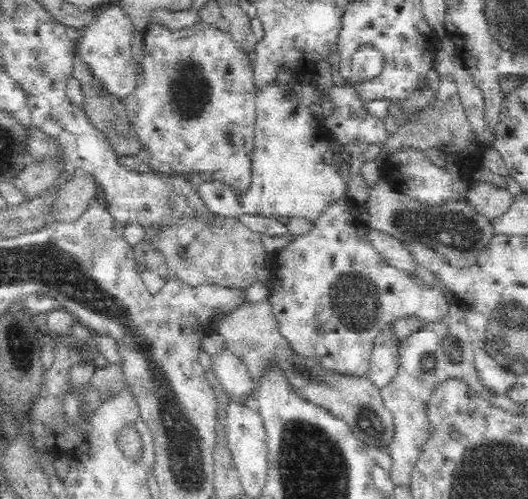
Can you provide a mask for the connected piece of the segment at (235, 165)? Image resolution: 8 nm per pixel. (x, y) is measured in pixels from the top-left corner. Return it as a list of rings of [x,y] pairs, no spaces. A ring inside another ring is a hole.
[[[150,19],[141,21],[140,26],[143,35],[142,56],[137,61],[140,71],[137,73],[138,79],[135,90],[123,101],[132,129],[137,133],[142,145],[151,153],[154,164],[166,167],[166,169],[172,168],[192,174],[207,172],[211,179],[224,181],[242,191],[244,187],[248,187],[249,163],[255,127],[255,91],[257,87],[255,82],[255,57],[252,61],[251,52],[244,51],[242,43],[236,42],[230,32],[220,31],[205,21],[200,21],[198,25],[194,25],[190,29],[179,31]]]

